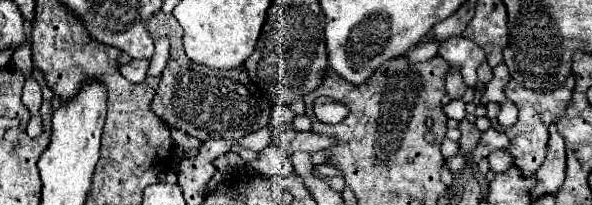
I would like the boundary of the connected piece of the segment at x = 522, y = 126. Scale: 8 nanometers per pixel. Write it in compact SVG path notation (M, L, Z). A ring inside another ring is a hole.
M572 75L568 77L564 87L560 87L560 89L556 89L556 93L548 93L548 95L536 95L528 89L520 89L520 85L516 85L516 81L510 81L508 87L506 87L506 97L518 107L518 121L512 127L502 127L498 123L498 119L496 119L498 111L500 111L498 103L488 103L486 105L488 119L492 121L492 127L500 129L502 133L508 135L510 147L506 151L510 151L510 155L514 157L516 167L520 167L524 177L532 177L538 171L538 167L544 163L544 157L546 157L546 151L548 151L548 129L550 129L550 125L560 121L566 107L570 105L572 93L574 93L574 77Z

